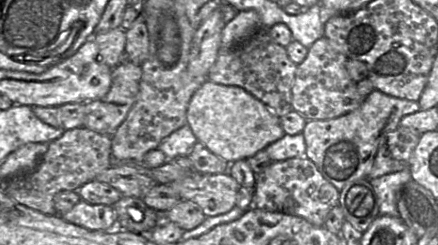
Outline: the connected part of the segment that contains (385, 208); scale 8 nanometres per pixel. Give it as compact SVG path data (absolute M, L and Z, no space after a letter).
M410 167L370 179L379 200L379 216L398 216L398 192L411 179Z

